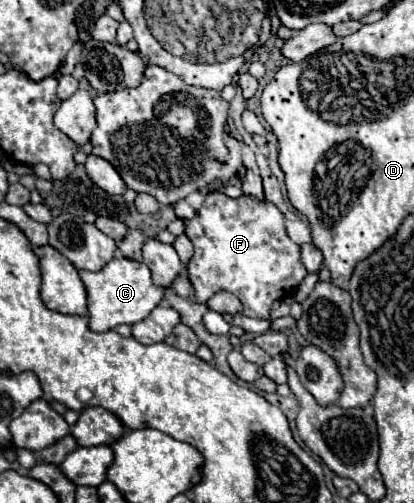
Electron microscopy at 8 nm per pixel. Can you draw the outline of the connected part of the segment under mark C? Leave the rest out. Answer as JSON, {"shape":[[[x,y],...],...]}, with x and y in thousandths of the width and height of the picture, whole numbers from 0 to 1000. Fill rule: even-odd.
{"shape":[[[278,511],[244,539],[191,539],[215,586],[215,650],[225,658],[263,658],[283,646],[321,646],[345,638],[399,590],[399,575],[379,571],[350,523]]]}

